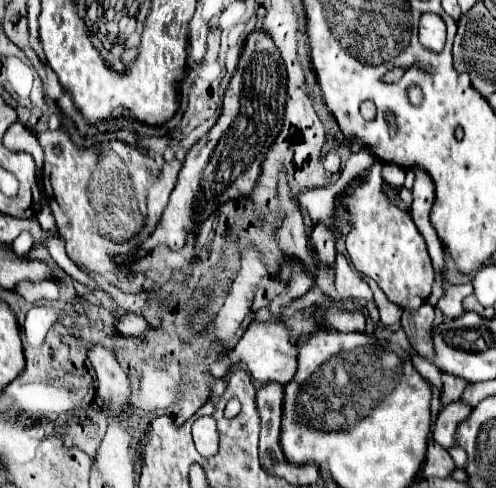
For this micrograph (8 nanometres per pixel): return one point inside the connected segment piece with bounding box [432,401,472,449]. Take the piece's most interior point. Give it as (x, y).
(448, 420)

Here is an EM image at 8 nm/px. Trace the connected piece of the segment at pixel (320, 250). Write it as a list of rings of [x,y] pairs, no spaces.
[[[316,225],[310,235],[310,245],[314,245],[314,255],[326,267],[334,267],[336,249],[336,229],[328,231],[324,225]]]

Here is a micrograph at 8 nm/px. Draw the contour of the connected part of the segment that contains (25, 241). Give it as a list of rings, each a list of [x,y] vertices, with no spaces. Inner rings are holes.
[[[21,233],[20,237],[12,243],[12,251],[16,253],[16,255],[22,255],[22,257],[28,257],[28,251],[32,249],[32,245],[34,245],[34,241],[32,241],[32,237],[28,235],[28,233]]]

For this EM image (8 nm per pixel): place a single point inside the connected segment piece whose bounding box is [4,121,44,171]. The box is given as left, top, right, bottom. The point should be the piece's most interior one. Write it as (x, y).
(18, 138)

